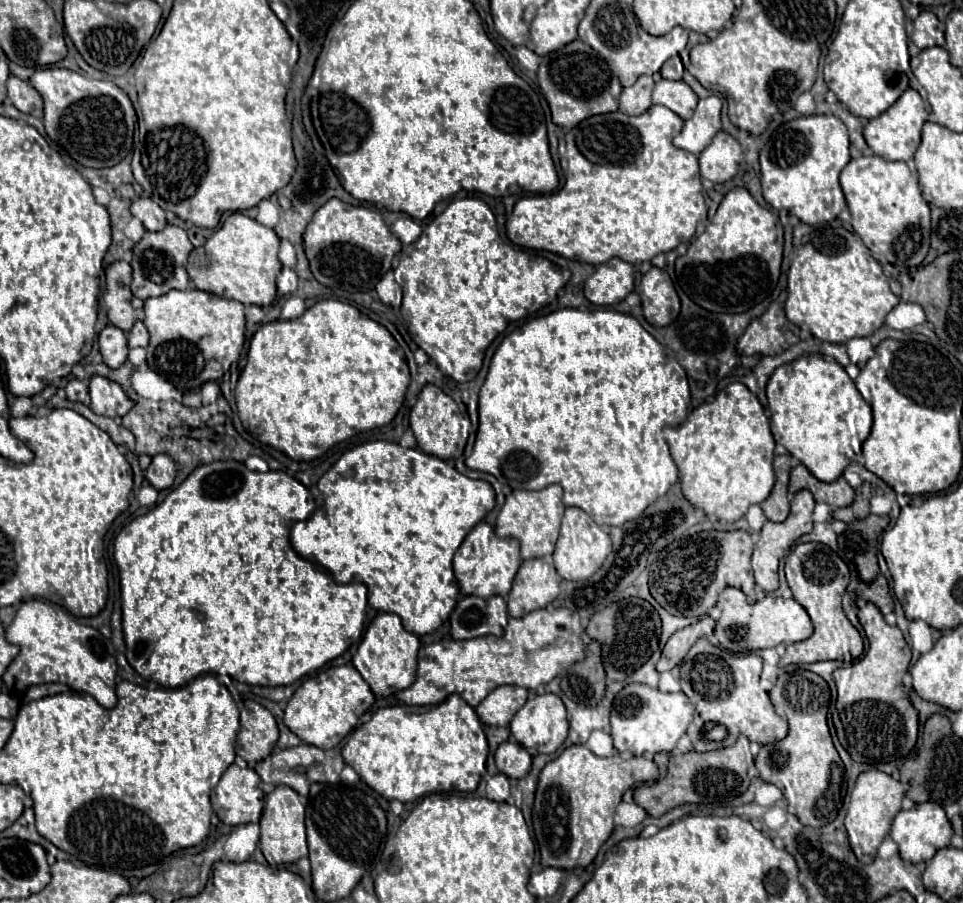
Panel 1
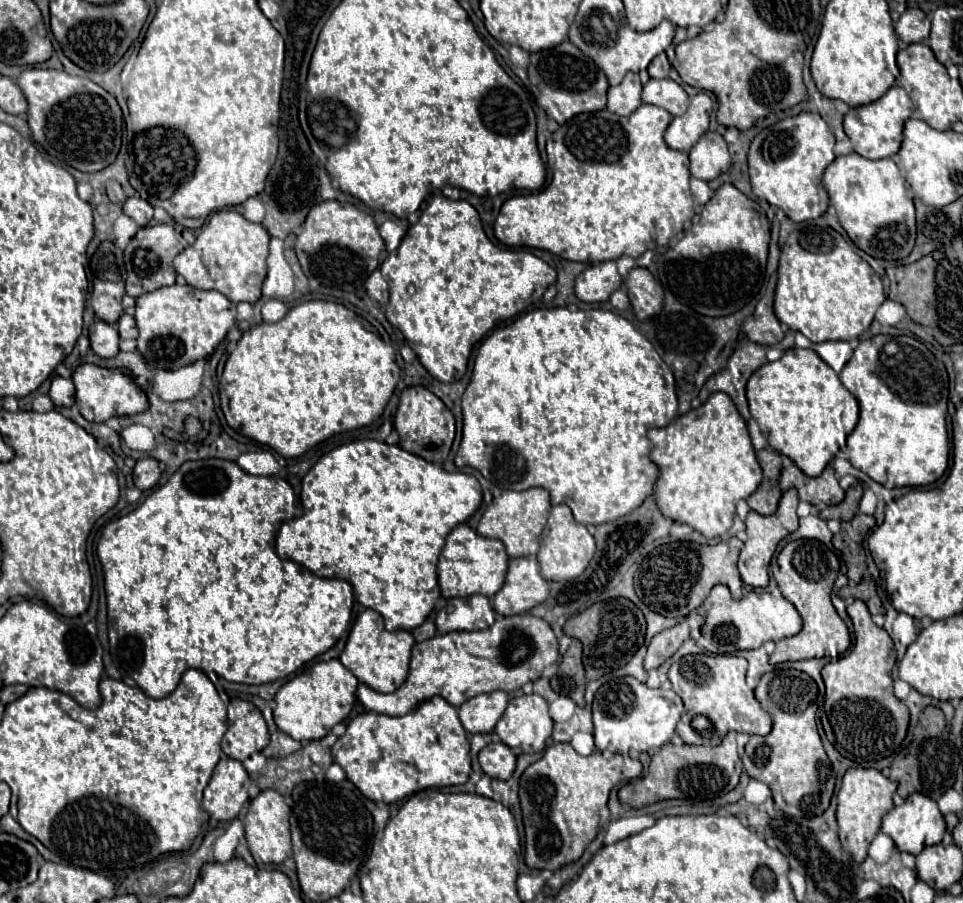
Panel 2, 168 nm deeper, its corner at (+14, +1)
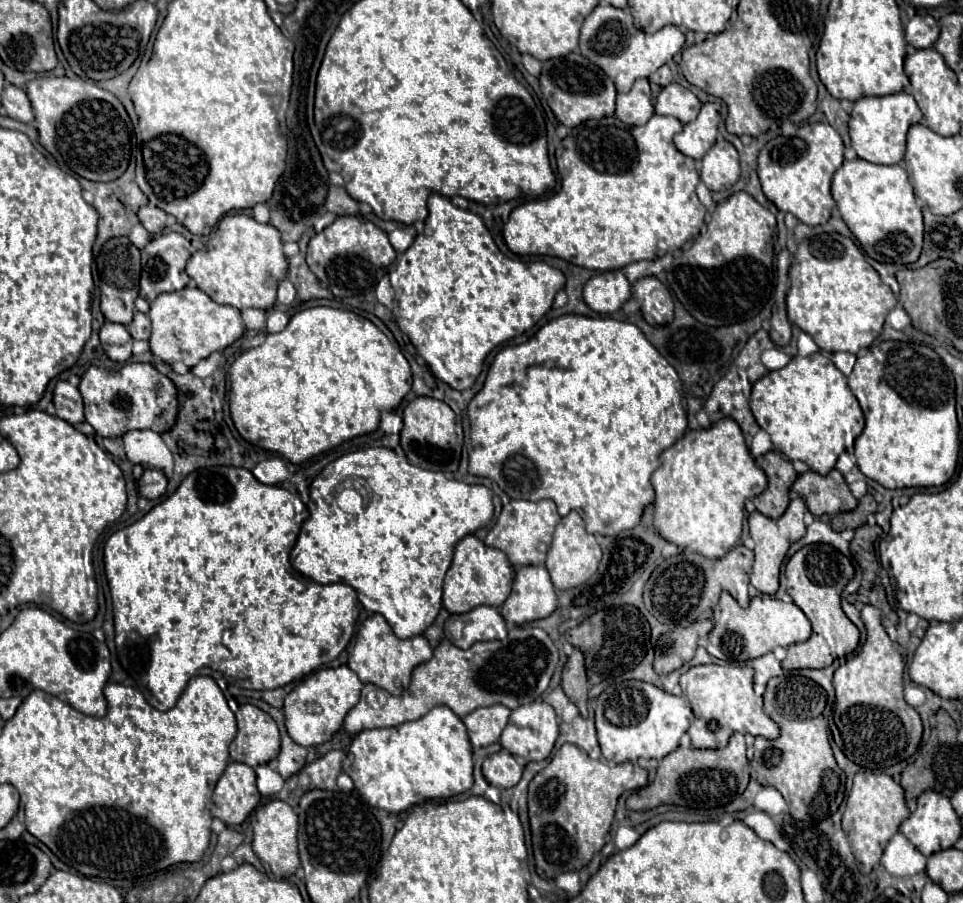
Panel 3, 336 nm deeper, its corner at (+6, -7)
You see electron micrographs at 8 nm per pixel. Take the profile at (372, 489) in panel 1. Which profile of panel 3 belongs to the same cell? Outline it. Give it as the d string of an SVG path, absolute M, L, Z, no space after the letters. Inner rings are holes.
M370 447L348 453L348 455L340 457L340 459L336 459L336 461L328 463L318 473L318 477L310 485L308 511L310 511L310 517L302 525L298 541L296 541L296 547L290 553L290 561L292 561L294 569L298 573L302 573L304 577L310 577L310 579L314 579L318 583L348 583L350 587L354 587L360 593L360 597L370 599L370 601L360 601L366 611L384 615L388 619L388 625L396 633L396 637L408 639L408 637L422 635L432 625L432 621L436 619L436 615L438 615L438 611L442 607L442 581L444 581L444 575L446 575L446 571L448 571L448 567L452 563L452 555L454 555L456 543L460 539L464 539L466 535L472 535L480 527L488 526L493 518L494 506L493 494L484 485L468 485L468 483L462 483L462 481L446 476L444 473L416 467L416 465L408 463L406 457L403 458L394 450L386 447Z

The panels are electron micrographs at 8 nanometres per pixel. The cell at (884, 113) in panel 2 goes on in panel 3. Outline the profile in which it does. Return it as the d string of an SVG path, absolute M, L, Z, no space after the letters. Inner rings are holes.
M894 93L884 97L860 97L850 113L852 147L860 159L880 165L894 165L904 159L908 127L922 121L922 111L908 93Z

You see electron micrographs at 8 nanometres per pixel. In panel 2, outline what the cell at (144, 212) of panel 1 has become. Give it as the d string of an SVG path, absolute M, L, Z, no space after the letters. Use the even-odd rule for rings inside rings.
M128 197L128 199L124 201L124 213L126 213L128 217L132 217L140 227L144 227L144 225L148 225L148 223L152 221L154 209L152 209L150 203L146 203L146 201L140 199L140 197Z

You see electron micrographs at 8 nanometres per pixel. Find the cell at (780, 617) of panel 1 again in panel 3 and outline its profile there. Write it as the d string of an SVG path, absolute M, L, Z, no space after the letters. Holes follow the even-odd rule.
M780 571L780 587L774 595L760 594L750 599L750 607L742 609L730 593L722 593L718 603L718 617L714 621L714 629L708 633L710 645L722 651L726 661L748 661L762 657L780 647L790 647L794 643L806 641L810 637L810 621L808 617L794 605L787 593L785 572Z

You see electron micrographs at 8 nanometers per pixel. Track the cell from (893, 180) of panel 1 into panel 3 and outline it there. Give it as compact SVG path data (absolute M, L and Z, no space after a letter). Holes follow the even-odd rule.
M864 159L844 161L832 179L832 197L840 215L868 257L880 263L910 265L922 249L922 209L900 165L876 165Z

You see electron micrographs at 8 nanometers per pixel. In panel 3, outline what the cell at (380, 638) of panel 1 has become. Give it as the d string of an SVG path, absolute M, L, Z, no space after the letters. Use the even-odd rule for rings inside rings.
M372 615L368 617L358 635L356 635L356 645L350 651L350 661L348 667L360 677L362 683L372 683L382 689L386 689L392 695L400 695L408 685L410 685L410 675L412 669L432 657L432 647L426 641L424 635L416 635L410 639L398 639L386 619L382 615Z

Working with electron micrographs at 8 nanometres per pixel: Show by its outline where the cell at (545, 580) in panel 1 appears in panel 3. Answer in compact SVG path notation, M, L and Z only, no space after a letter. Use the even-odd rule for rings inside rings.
M530 565L516 571L510 597L500 607L508 623L522 625L548 617L556 609L556 591L544 565Z

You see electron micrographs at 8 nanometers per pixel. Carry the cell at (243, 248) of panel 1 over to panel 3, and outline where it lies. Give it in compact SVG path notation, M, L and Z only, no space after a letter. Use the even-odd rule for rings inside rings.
M244 213L226 215L210 241L198 255L192 255L186 273L196 285L216 303L232 305L236 309L270 309L276 303L276 289L286 279L288 259L282 253L280 231L274 225L258 223L254 217ZM274 279L274 281L270 281Z

